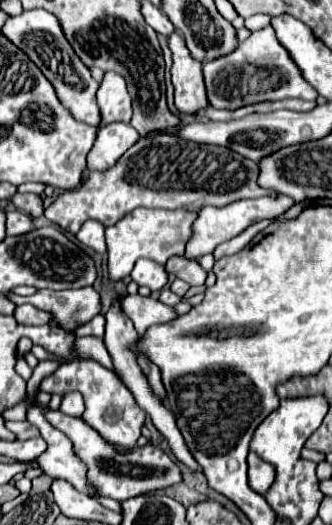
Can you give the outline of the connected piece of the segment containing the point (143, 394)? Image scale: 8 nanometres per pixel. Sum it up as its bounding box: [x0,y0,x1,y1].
[105,296,199,470]

